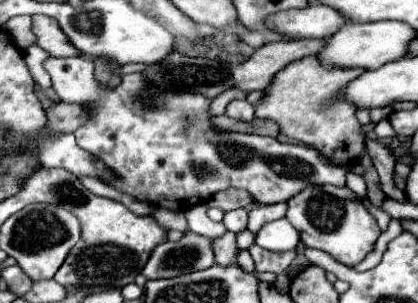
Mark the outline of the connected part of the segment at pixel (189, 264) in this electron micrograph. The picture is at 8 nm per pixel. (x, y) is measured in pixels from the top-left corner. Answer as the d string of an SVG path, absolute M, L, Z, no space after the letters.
M187 231L179 241L165 241L157 245L143 267L143 275L147 279L163 279L163 277L179 277L191 271L203 271L211 267L213 247L211 239Z

